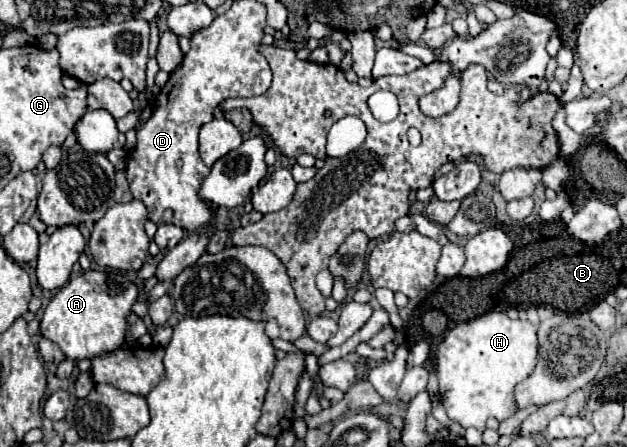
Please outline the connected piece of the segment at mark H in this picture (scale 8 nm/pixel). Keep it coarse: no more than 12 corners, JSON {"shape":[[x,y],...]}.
{"shape":[[488,312],[436,350],[440,400],[464,428],[516,412],[536,326]]}

